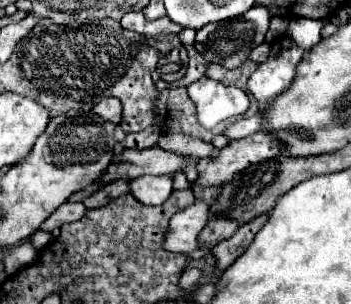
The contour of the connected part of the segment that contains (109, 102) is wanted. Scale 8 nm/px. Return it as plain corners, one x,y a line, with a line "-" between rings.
105,97
93,107
93,113
97,113
99,117
107,117
109,121
119,123
121,121
121,101
115,97

